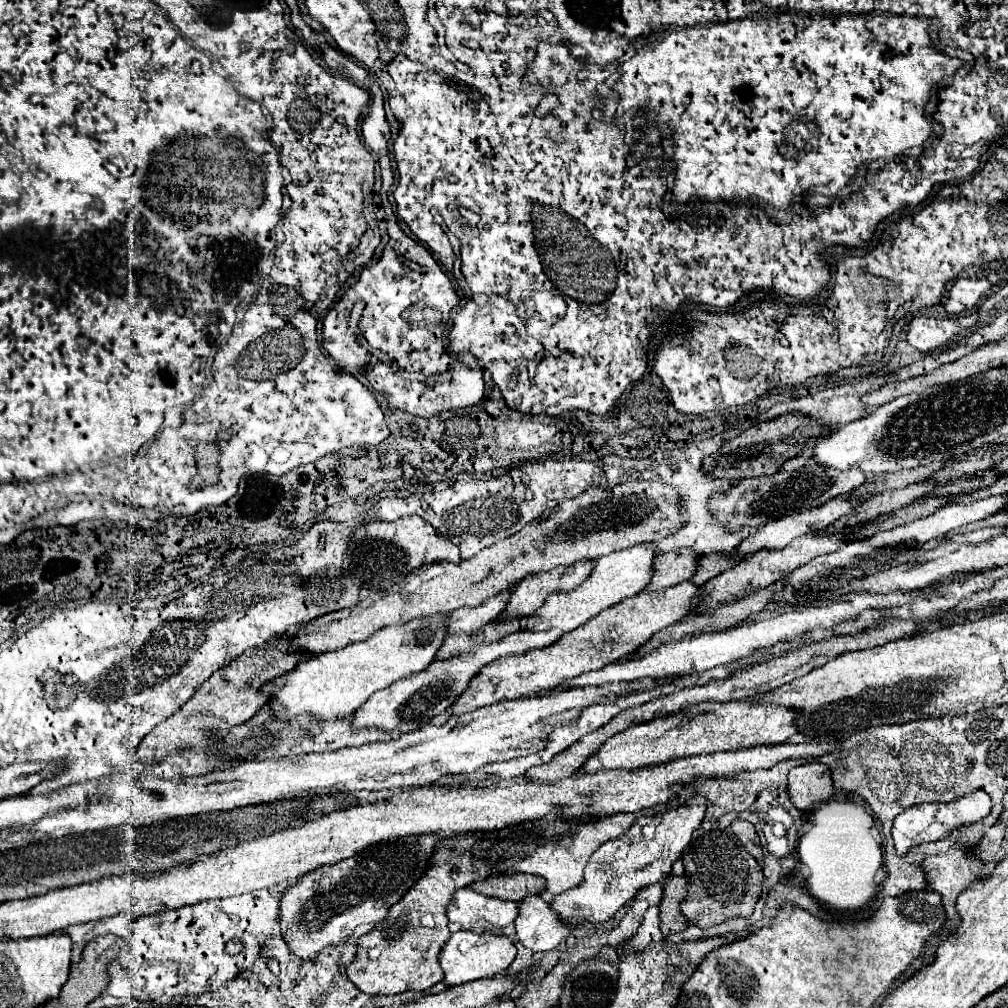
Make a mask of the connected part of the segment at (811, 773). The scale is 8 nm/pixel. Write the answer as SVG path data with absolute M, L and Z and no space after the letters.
M812 761L790 769L788 793L792 803L800 811L812 811L818 803L824 803L834 795L830 767L824 763Z

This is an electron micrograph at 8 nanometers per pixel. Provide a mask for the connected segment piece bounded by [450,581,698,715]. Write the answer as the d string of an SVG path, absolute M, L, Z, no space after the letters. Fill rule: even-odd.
M690 581L674 585L662 591L642 591L634 597L628 597L596 615L596 619L586 621L580 629L572 633L564 633L556 643L546 645L544 649L530 649L526 653L516 653L508 657L500 657L498 661L488 663L476 677L470 679L468 687L460 697L452 703L452 715L464 715L474 709L500 703L504 699L518 699L526 695L546 693L556 689L558 685L580 677L582 673L602 669L642 647L656 631L682 621L684 615L696 605L698 587Z

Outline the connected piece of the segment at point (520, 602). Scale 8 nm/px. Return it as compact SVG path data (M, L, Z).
M586 561L584 565L568 565L568 569L556 569L556 573L540 573L540 577L526 577L514 589L496 621L506 621L514 617L528 619L544 605L544 601L552 593L560 593L580 585L590 575L590 567L592 563Z

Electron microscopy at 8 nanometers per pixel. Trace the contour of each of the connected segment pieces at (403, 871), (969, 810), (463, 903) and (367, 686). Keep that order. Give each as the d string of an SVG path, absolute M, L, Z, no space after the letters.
M432 835L384 841L384 845L372 845L364 853L302 875L280 899L280 929L290 951L300 959L314 961L324 947L348 943L358 925L382 921L402 893L424 873L436 843L438 839Z
M974 791L968 793L964 797L960 797L958 801L952 803L920 803L914 805L906 811L902 811L900 815L894 817L894 825L892 825L892 839L896 843L896 853L900 857L904 857L908 853L910 847L920 845L920 843L928 843L928 841L940 841L946 839L954 827L964 827L970 823L978 823L984 817L988 817L992 811L992 801L990 795L986 791Z
M458 889L448 905L448 919L472 933L492 933L508 927L518 917L518 907L512 901L480 895L472 889Z
M446 617L408 621L398 627L380 629L368 641L352 643L344 649L300 661L296 669L262 685L260 691L270 695L270 715L278 721L290 721L302 713L312 713L318 721L334 721L354 715L372 693L386 689L412 673L424 671L434 661L434 655L446 637L444 621Z

